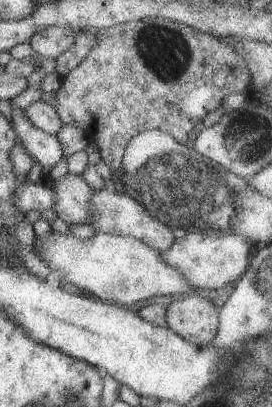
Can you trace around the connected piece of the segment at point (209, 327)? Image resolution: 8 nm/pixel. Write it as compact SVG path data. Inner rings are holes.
M189 293L171 302L166 310L166 327L197 347L206 346L217 335L219 312L211 299Z

